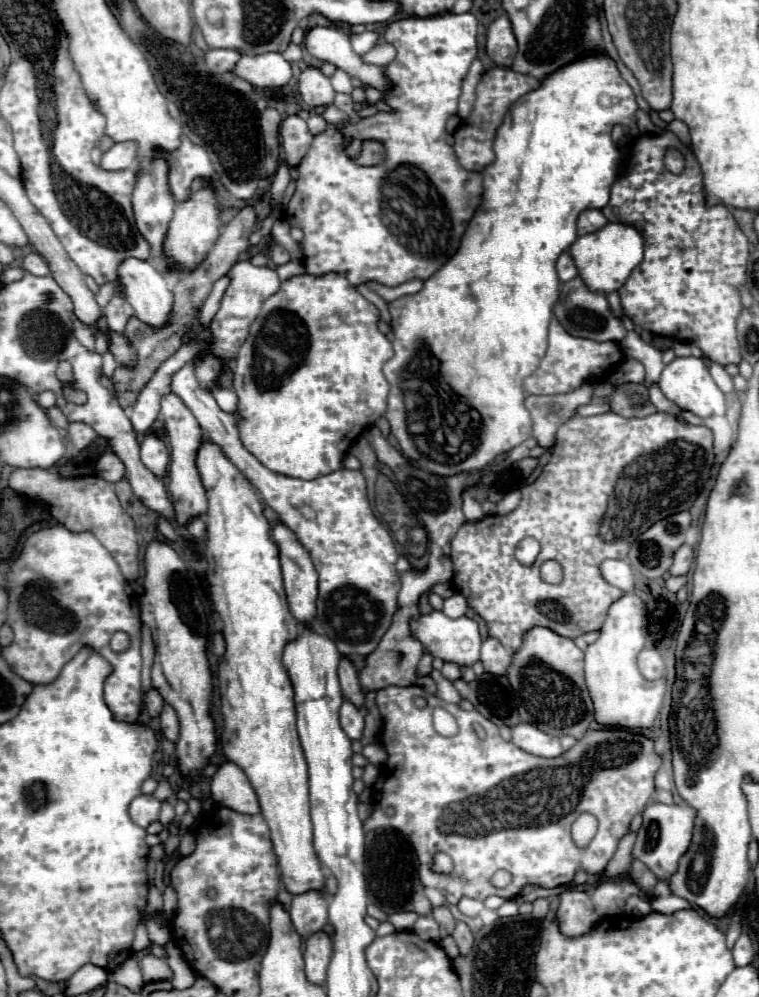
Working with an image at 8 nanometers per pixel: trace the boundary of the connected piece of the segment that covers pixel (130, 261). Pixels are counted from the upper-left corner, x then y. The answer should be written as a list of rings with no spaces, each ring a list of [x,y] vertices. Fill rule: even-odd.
[[[125,258],[119,264],[117,270],[117,286],[121,286],[121,294],[125,296],[125,300],[133,306],[135,316],[139,320],[143,320],[149,326],[165,326],[171,306],[173,306],[173,294],[167,288],[165,276],[161,272],[157,272],[149,260],[139,260],[139,258]]]

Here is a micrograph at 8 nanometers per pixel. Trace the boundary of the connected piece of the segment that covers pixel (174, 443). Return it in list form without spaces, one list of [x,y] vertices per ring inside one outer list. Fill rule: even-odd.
[[[171,392],[161,398],[159,420],[163,420],[163,424],[165,424],[169,446],[171,446],[171,462],[169,462],[169,470],[167,470],[167,490],[169,490],[173,508],[175,508],[177,524],[179,526],[187,526],[193,518],[197,518],[197,516],[207,512],[205,488],[201,484],[201,476],[199,476],[197,466],[195,466],[197,448],[203,442],[203,438],[207,438],[207,434],[199,426],[199,422],[195,420],[195,416],[189,412],[189,408]]]

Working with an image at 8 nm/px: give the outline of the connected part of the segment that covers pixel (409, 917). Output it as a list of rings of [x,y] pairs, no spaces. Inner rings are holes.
[[[395,912],[389,916],[389,922],[393,922],[393,926],[397,930],[411,930],[411,924],[415,924],[417,918],[419,918],[419,914],[415,914],[415,912]]]

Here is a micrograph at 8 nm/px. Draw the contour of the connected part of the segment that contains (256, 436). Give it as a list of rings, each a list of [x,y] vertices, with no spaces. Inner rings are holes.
[[[329,272],[323,276],[311,276],[311,274],[293,276],[281,284],[279,292],[275,292],[271,298],[265,300],[261,314],[251,324],[249,338],[239,348],[237,358],[235,358],[235,366],[233,366],[233,388],[239,396],[239,414],[243,418],[243,422],[239,422],[241,442],[247,450],[251,450],[251,454],[255,454],[255,458],[259,458],[259,462],[263,466],[267,466],[269,470],[273,470],[277,474],[301,478],[301,480],[313,480],[317,476],[323,476],[323,474],[329,474],[329,472],[343,468],[343,458],[345,458],[347,450],[351,448],[351,444],[361,436],[361,432],[367,426],[371,426],[387,410],[389,382],[383,374],[383,364],[393,356],[393,348],[391,348],[391,342],[387,340],[387,336],[379,330],[379,326],[377,326],[379,320],[381,320],[379,308],[375,304],[371,304],[369,300],[365,300],[359,294],[359,290],[347,282],[345,276],[335,274],[335,272]]]

